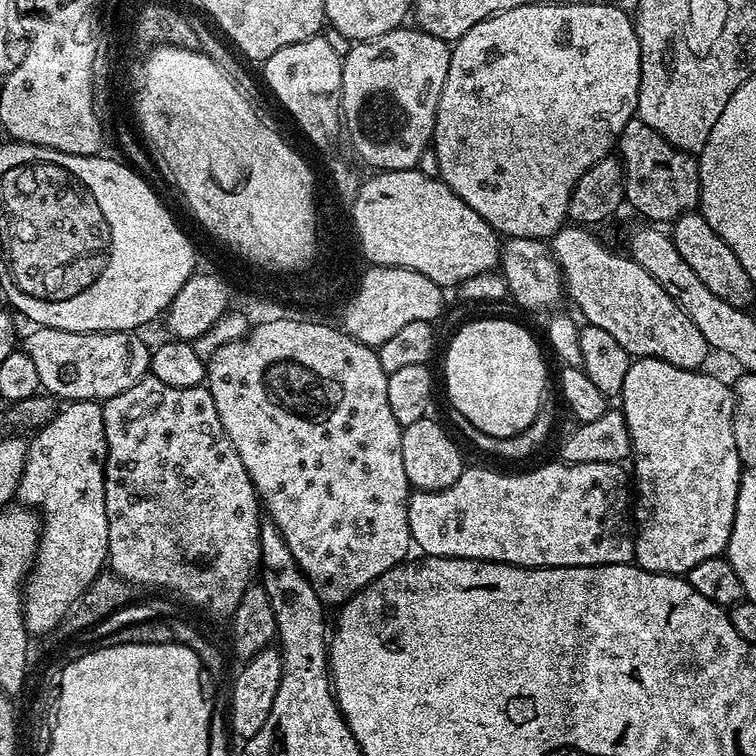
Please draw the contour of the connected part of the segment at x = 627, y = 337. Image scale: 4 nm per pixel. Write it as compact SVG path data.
M568 224L560 228L550 238L548 244L549 251L561 269L561 281L565 293L569 301L572 300L582 312L583 319L594 326L601 326L602 330L609 331L621 343L622 348L634 358L656 357L680 369L703 367L704 360L710 355L710 349L702 332L694 325L690 316L630 256L608 250L589 232L591 231L585 227Z

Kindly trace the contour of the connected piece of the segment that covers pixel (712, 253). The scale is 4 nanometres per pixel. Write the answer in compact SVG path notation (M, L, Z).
M687 211L677 217L671 225L670 235L678 254L682 254L684 261L690 265L690 270L698 274L698 279L702 286L706 286L706 290L718 294L722 302L730 302L730 306L735 308L749 307L754 282L748 277L746 270L742 270L742 262L738 262L734 250L730 250L730 246L726 246L726 242L722 242L722 238L714 234L714 230L704 221L699 211Z

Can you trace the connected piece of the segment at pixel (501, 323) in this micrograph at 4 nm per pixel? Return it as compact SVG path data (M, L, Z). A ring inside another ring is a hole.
M472 320L469 324L464 324L452 336L452 341L448 344L448 349L444 352L444 384L448 387L448 400L460 411L460 420L469 420L474 427L494 438L510 438L519 432L524 432L534 422L534 418L540 409L540 403L546 398L544 383L548 380L548 372L544 369L544 356L540 353L540 348L536 345L536 340L520 324L515 324L512 320Z

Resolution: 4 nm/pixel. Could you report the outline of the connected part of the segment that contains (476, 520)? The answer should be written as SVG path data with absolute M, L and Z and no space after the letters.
M586 462L585 464L544 464L529 472L495 472L492 468L465 467L454 486L446 486L433 492L413 491L408 497L408 521L412 543L426 556L442 558L466 558L467 560L493 560L499 564L513 564L519 568L589 568L607 564L630 564L636 559L634 520L630 515L630 476L624 473L623 463Z

